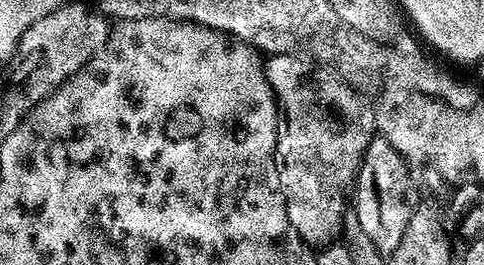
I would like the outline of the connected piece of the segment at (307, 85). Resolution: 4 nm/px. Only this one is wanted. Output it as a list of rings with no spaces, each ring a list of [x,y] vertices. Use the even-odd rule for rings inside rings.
[[[289,53],[271,55],[265,61],[267,82],[281,110],[275,166],[293,231],[301,235],[306,245],[322,247],[343,233],[343,216],[349,212],[348,194],[359,173],[363,153],[377,135],[375,111],[350,85],[338,79],[311,77],[299,61],[302,60],[298,56]]]

